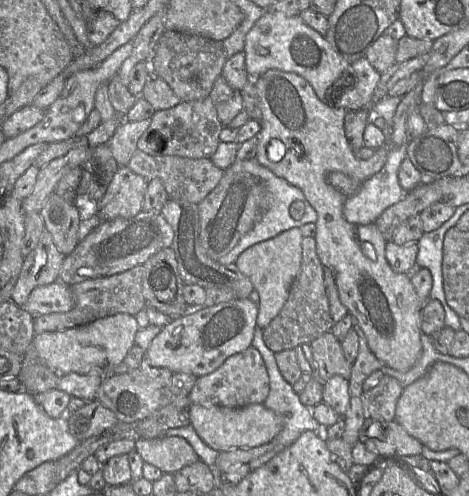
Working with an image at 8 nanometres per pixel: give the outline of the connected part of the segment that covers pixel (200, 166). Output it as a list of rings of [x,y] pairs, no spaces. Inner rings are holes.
[[[137,149],[127,166],[134,173],[149,181],[158,178],[169,199],[178,202],[200,203],[219,183],[224,170],[216,167],[211,158],[192,159],[180,156],[153,156]]]

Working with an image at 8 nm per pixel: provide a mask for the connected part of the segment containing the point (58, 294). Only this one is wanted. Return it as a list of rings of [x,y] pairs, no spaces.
[[[60,281],[35,288],[22,308],[33,317],[64,313],[74,307],[71,287]]]

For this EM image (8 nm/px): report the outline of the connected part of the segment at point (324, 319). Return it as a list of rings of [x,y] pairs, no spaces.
[[[303,237],[300,270],[291,284],[287,300],[279,314],[263,329],[263,340],[274,353],[310,344],[324,333],[331,332],[335,323],[330,314],[323,268],[317,255],[315,239]]]

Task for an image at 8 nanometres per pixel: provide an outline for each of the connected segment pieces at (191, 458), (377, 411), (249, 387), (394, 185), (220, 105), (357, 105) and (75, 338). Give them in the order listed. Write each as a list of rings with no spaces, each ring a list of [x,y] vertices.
[[[161,436],[138,439],[135,451],[144,462],[159,468],[163,473],[175,473],[200,460],[193,447],[182,437]]]
[[[384,375],[377,386],[367,392],[363,392],[362,404],[365,419],[395,420],[397,401],[403,389],[403,386],[396,378]]]
[[[250,346],[228,357],[210,374],[197,378],[188,397],[191,405],[239,408],[250,404],[264,404],[270,390],[270,380],[260,352]]]
[[[406,144],[389,146],[382,169],[364,181],[360,188],[348,196],[343,215],[352,224],[366,225],[374,221],[390,206],[398,203],[407,193],[398,180],[402,161],[406,158]]]
[[[222,76],[214,82],[209,97],[224,127],[244,109],[242,91],[232,88]]]
[[[366,58],[358,59],[350,65],[351,73],[354,75],[354,82],[349,89],[340,93],[340,85],[344,78],[338,78],[331,87],[338,87],[332,95],[335,96],[335,102],[330,104],[336,108],[343,108],[347,111],[356,111],[367,108],[376,86],[380,80],[381,74],[373,68]]]
[[[118,313],[64,331],[35,335],[34,346],[40,361],[58,374],[79,373],[107,377],[135,345],[135,335],[139,329],[133,315]]]

